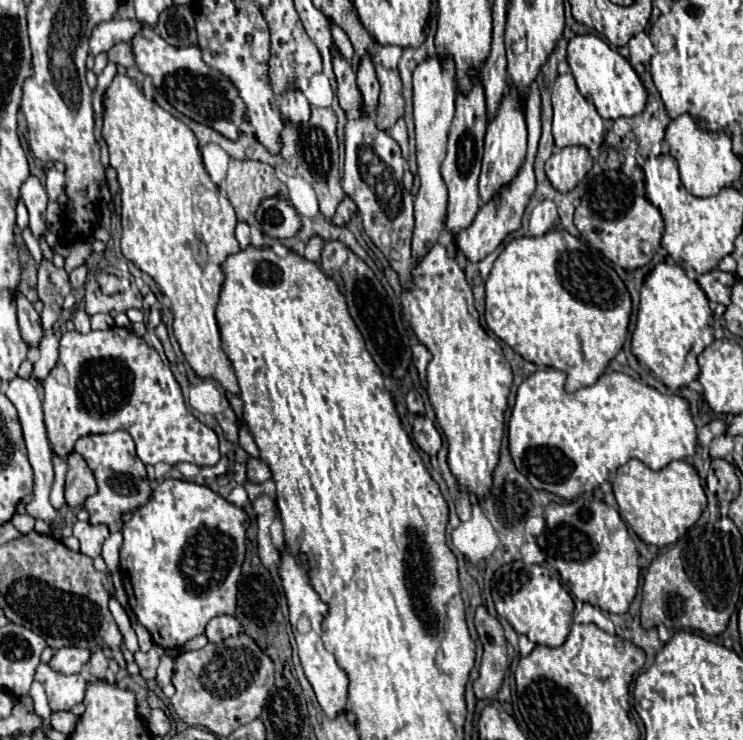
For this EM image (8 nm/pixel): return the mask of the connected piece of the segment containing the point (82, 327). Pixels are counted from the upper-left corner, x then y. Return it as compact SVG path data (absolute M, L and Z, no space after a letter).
M82 308L76 310L72 322L74 322L74 326L76 326L78 332L82 332L82 334L84 334L84 332L90 332L90 316L88 316Z

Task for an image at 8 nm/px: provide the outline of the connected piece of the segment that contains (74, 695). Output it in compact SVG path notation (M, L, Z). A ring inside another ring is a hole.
M48 664L36 668L36 680L44 686L52 712L70 712L72 706L84 700L88 682L80 674L60 674Z

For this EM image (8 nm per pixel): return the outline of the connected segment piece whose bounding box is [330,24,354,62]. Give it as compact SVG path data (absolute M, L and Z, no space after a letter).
M330 24L330 28L332 28L332 38L334 38L334 44L336 44L336 48L340 50L340 54L346 58L349 62L352 60L352 56L354 56L354 48L352 48L352 42L348 40L348 36L346 36L346 32L340 28L340 26L334 26L334 24Z

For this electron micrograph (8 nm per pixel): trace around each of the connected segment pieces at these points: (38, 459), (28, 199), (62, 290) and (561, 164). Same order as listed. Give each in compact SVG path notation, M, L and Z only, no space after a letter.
M16 376L14 380L10 380L6 396L10 398L10 402L18 410L20 424L22 424L22 430L24 430L26 448L28 448L28 460L30 460L30 466L34 470L34 492L32 492L34 498L32 498L30 504L26 504L26 514L30 514L32 518L40 518L40 520L50 524L56 516L56 510L50 504L50 488L52 488L52 482L54 482L54 470L52 470L52 450L50 450L50 442L48 442L48 436L46 436L46 426L44 426L44 418L42 418L40 392L38 392L38 388L34 386L32 380Z
M28 176L28 180L24 180L22 188L20 188L20 196L30 212L30 230L34 232L36 238L40 238L44 234L44 222L46 222L46 190L42 186L42 182L36 176Z
M42 258L38 266L38 294L40 302L44 304L40 312L40 324L44 330L52 328L62 314L62 302L66 294L70 294L68 274L62 268L56 268L50 260Z
M568 146L556 148L554 154L546 160L546 176L552 186L560 192L572 190L592 168L592 156L586 148Z

